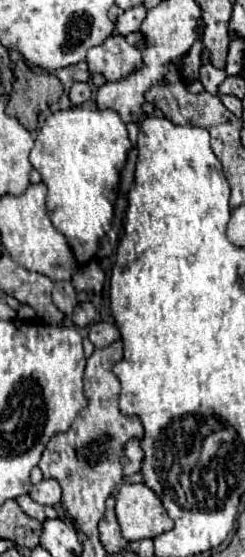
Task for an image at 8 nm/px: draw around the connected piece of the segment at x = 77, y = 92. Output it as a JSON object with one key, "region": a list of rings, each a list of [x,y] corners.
{"region":[[[74,83],[74,87],[70,89],[70,101],[74,107],[86,103],[90,99],[90,95],[92,95],[92,91],[90,91],[88,83]]]}

